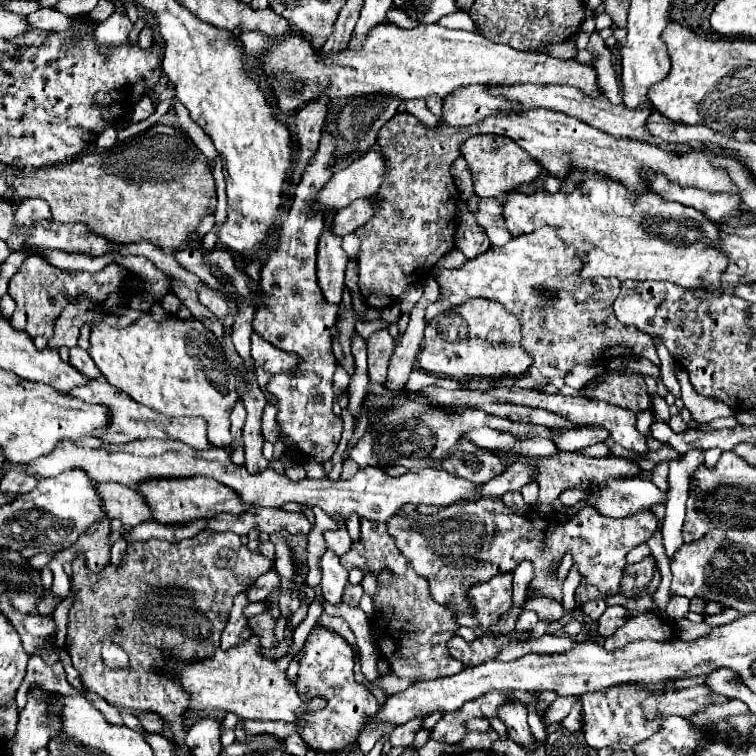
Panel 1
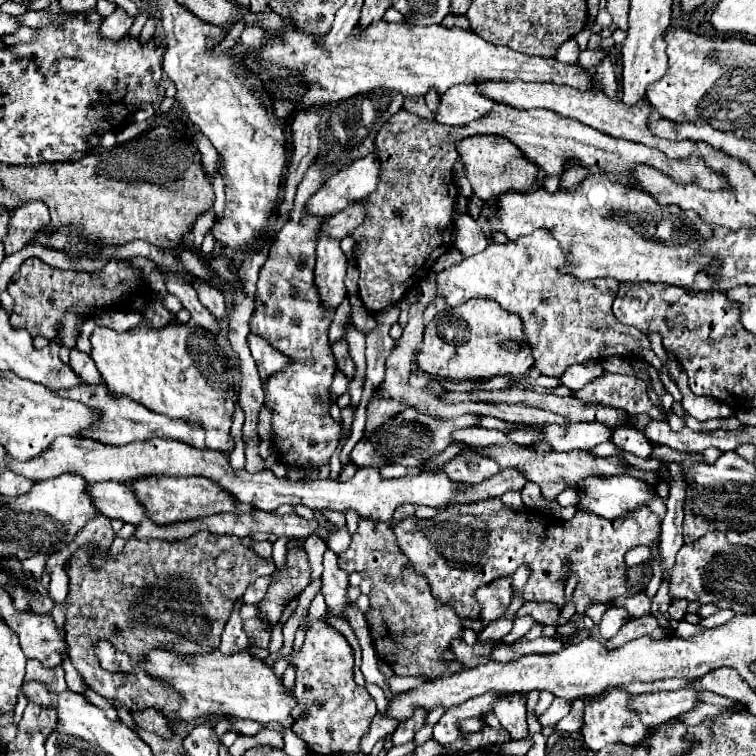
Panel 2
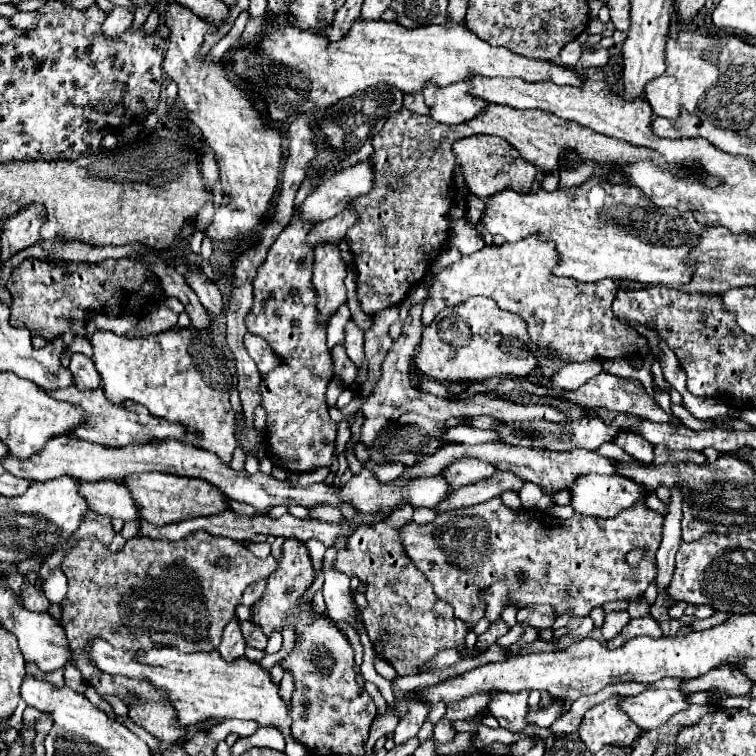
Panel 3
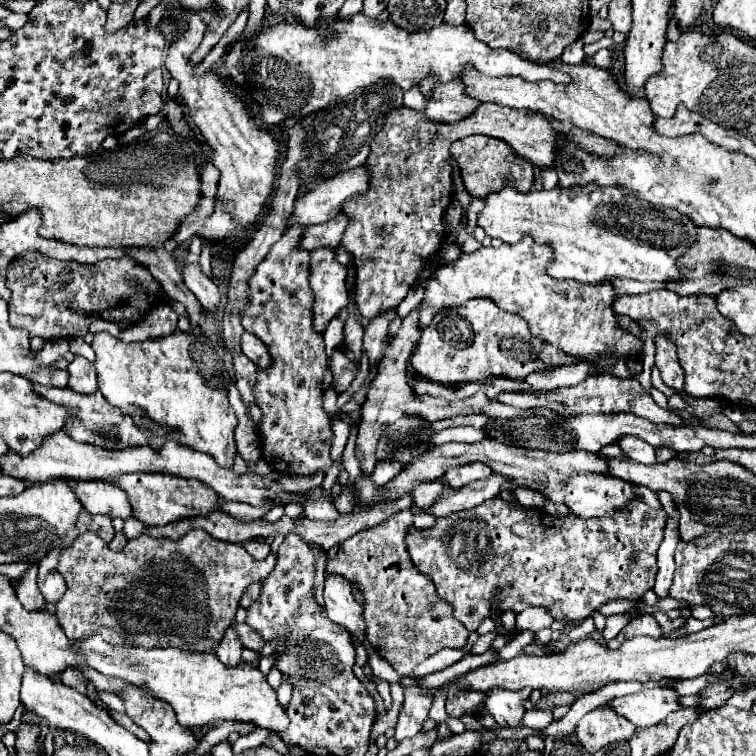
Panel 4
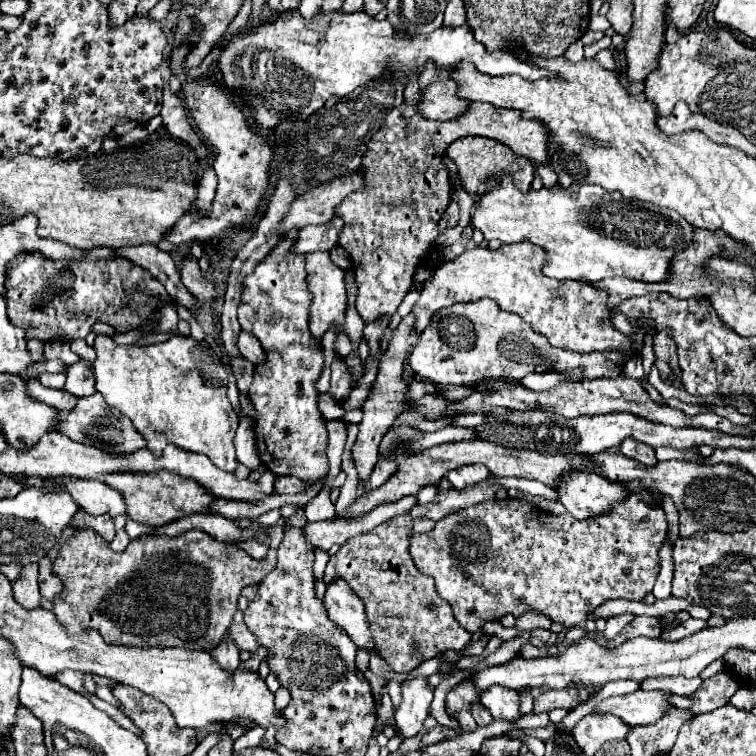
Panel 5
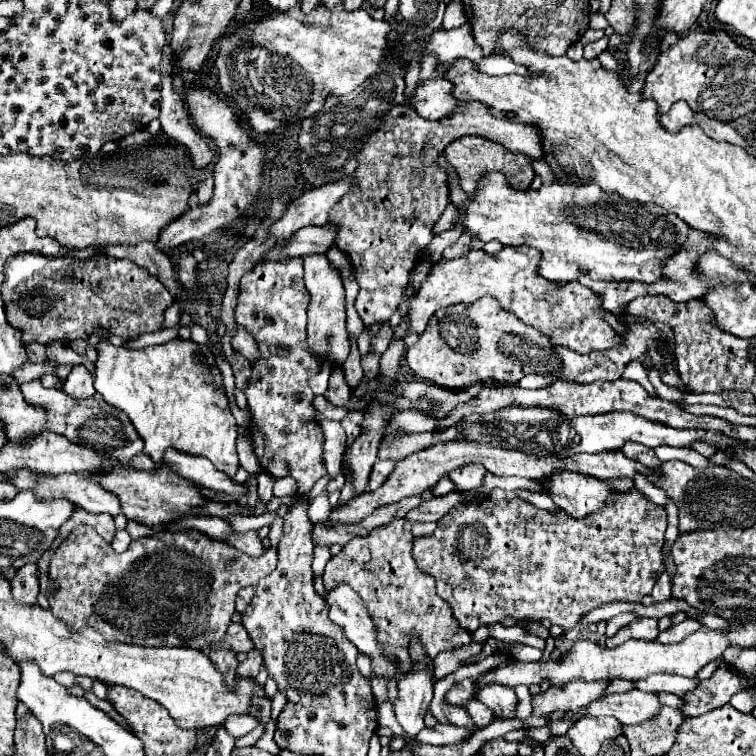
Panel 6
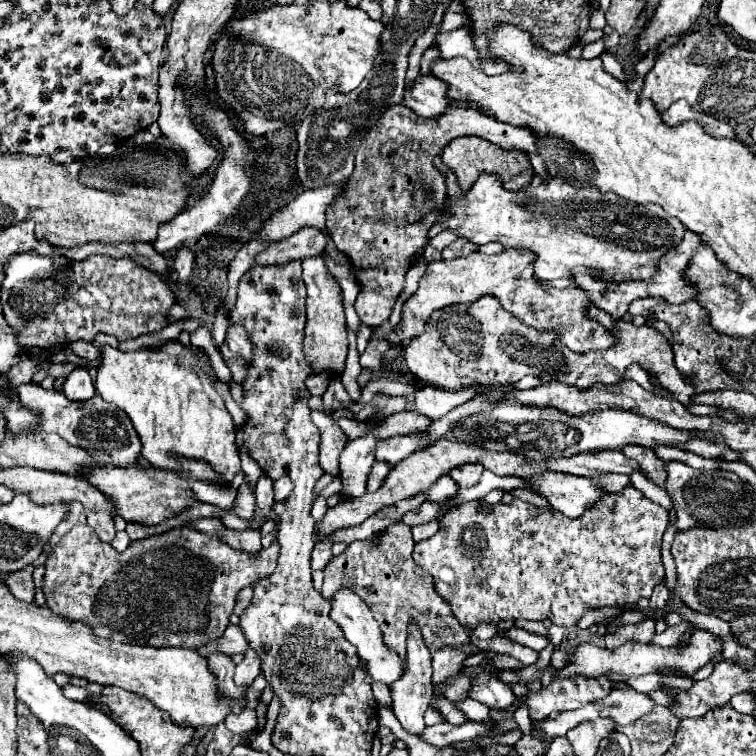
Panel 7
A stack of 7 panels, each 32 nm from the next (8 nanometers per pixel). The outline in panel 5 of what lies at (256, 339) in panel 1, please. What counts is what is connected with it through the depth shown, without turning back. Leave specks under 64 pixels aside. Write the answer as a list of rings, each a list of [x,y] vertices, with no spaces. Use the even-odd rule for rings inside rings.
[[[240,330],[240,336],[236,340],[236,346],[240,348],[240,354],[248,358],[252,364],[264,362],[264,350],[260,348],[260,342],[246,330]]]

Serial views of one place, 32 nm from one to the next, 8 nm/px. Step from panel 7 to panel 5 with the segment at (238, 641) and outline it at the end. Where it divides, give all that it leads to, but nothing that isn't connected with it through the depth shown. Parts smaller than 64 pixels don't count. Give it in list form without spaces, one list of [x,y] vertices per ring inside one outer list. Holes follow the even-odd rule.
[[[232,624],[228,628],[228,634],[232,638],[232,642],[236,644],[238,650],[248,650],[248,652],[254,652],[258,650],[258,640],[256,636],[252,636],[252,632],[244,626],[244,624]]]

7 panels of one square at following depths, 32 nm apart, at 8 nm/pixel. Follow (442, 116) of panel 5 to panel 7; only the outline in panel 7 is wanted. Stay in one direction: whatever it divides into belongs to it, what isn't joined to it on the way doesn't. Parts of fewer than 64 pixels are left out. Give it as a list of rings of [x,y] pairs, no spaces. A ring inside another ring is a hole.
[[[418,76],[416,82],[406,88],[402,104],[422,118],[432,118],[448,108],[450,98],[446,96],[446,92],[448,86],[444,82],[432,76]]]

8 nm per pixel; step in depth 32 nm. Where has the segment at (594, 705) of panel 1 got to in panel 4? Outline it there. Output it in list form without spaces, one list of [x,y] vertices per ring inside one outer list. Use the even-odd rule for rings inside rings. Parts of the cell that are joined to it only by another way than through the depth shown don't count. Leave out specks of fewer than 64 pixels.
[[[596,708],[588,712],[576,726],[576,738],[588,754],[596,754],[604,744],[628,740],[636,726],[618,716],[610,708]]]

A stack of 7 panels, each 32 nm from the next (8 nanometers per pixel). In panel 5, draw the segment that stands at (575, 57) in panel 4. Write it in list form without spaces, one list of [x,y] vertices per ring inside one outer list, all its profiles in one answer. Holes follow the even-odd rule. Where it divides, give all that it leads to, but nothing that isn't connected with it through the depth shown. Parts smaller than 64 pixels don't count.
[[[581,40],[572,43],[564,53],[564,57],[571,62],[579,62],[584,59],[584,45]]]

